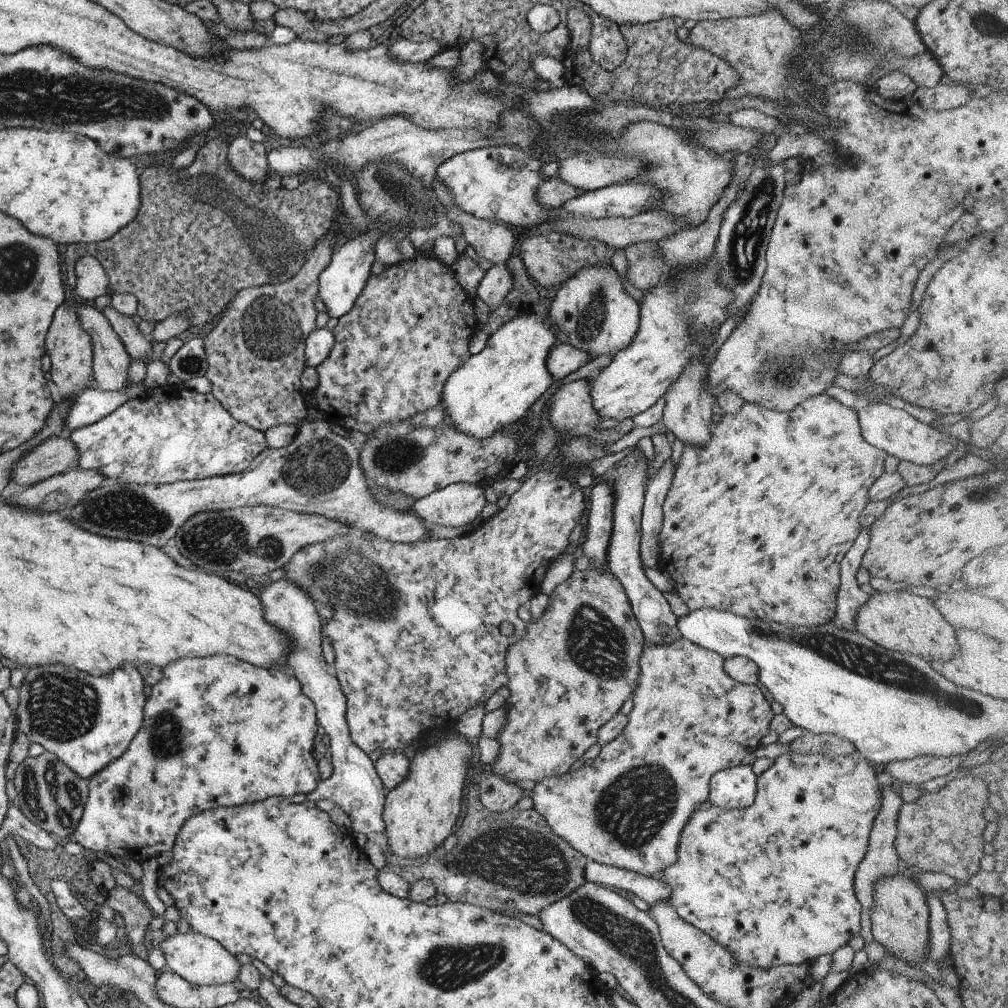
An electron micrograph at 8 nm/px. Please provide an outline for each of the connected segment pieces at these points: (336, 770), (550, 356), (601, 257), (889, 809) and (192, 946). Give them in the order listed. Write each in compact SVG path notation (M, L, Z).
M279 579L262 587L257 591L257 596L265 608L264 619L280 628L292 640L294 648L283 662L299 681L304 695L314 704L318 726L328 736L326 757L332 764L332 773L328 778L319 780L315 788L306 794L305 801L332 800L349 817L349 830L353 834L361 832L367 836L373 832L383 832L381 814L387 790L369 757L349 738L345 722L345 697L332 668L327 666L321 654L320 622L314 600L303 587L289 579Z
M557 341L551 345L551 350L547 353L545 368L550 374L550 379L557 382L589 360L591 359L587 353L579 352L579 349L569 346L566 342Z
M552 231L549 234L537 234L537 236L533 234L533 236L525 238L519 251L529 278L537 286L555 288L555 286L561 286L567 279L574 277L581 269L609 265L609 258L614 249L597 239L589 241L559 231Z
M881 787L880 811L875 815L868 834L868 847L864 857L858 864L853 877L853 888L856 899L863 908L870 908L872 905L872 896L874 886L878 880L886 879L898 874L901 870L896 850L894 849L894 840L896 837L896 818L899 807L903 804L899 794L891 792L889 789Z
M193 931L189 933L175 933L167 937L159 944L159 948L165 957L165 962L169 966L170 972L179 975L192 985L211 986L225 983L237 983L240 971L239 962L221 944L211 937L204 937Z

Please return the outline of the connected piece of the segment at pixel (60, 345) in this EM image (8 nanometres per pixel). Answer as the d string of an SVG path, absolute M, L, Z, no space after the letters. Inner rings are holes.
M69 302L61 303L52 314L50 325L44 336L44 350L50 360L49 378L55 384L61 400L74 400L88 386L93 386L92 344L89 335L78 323L76 312Z

